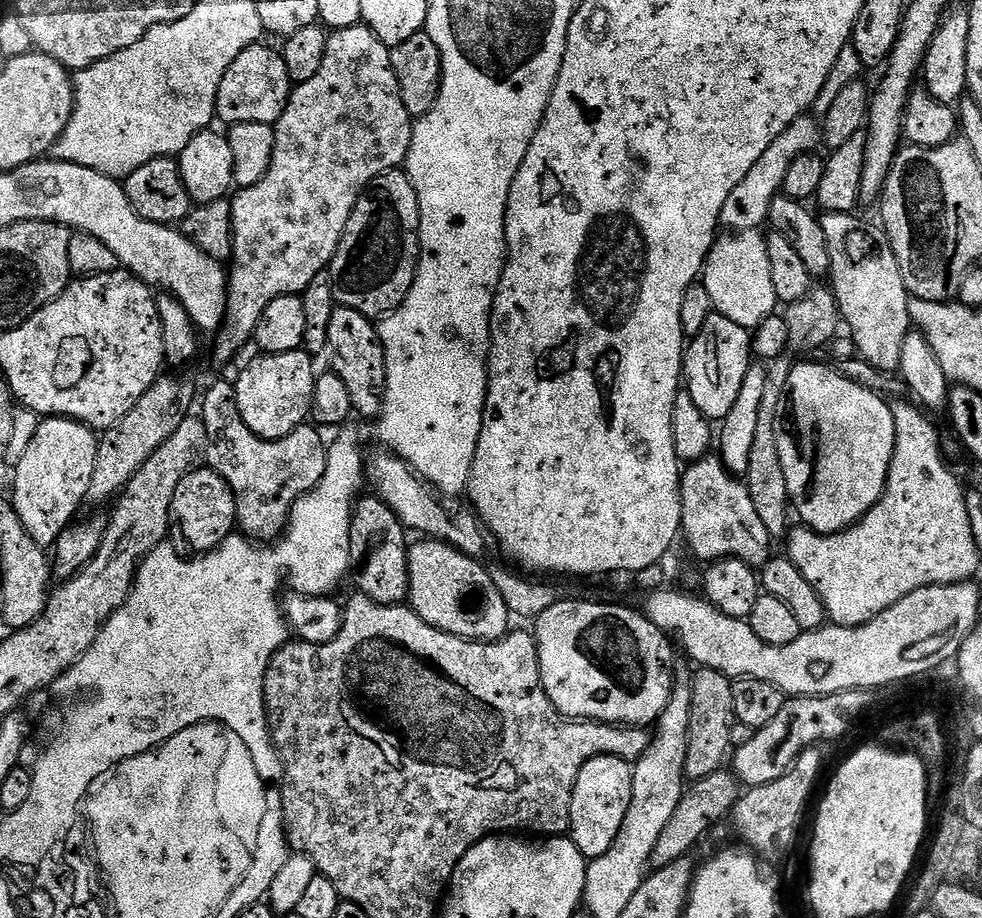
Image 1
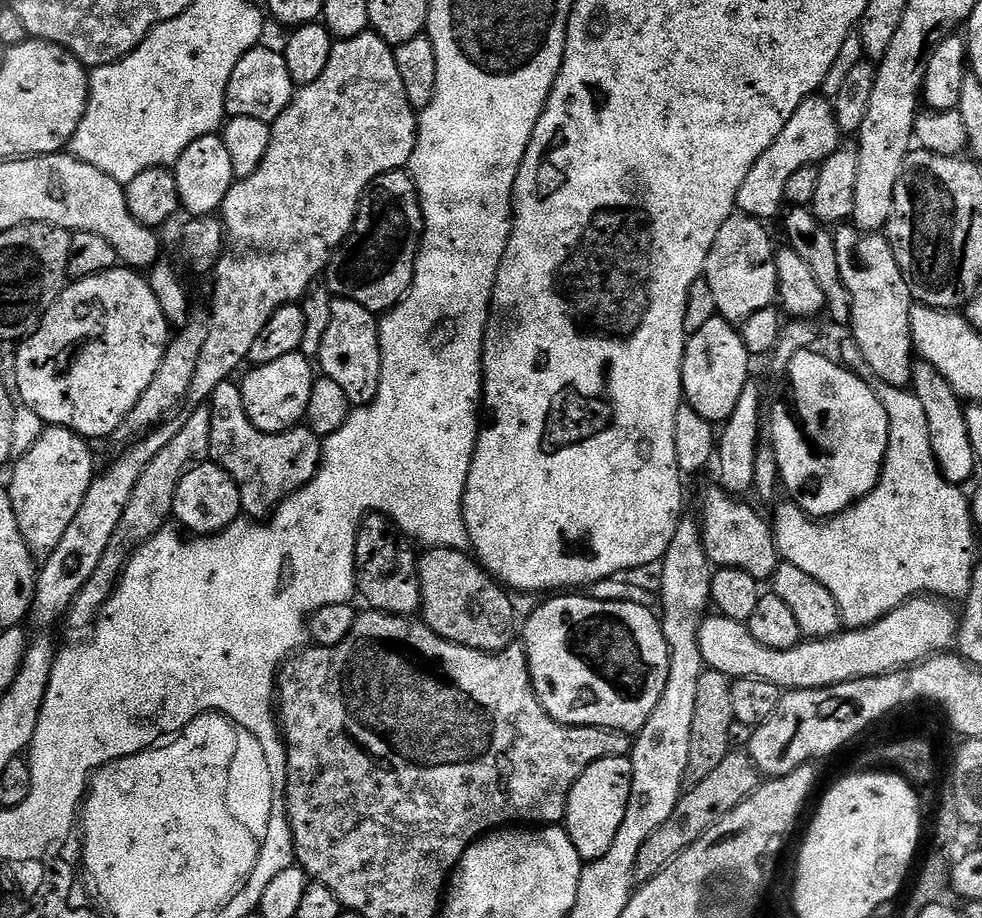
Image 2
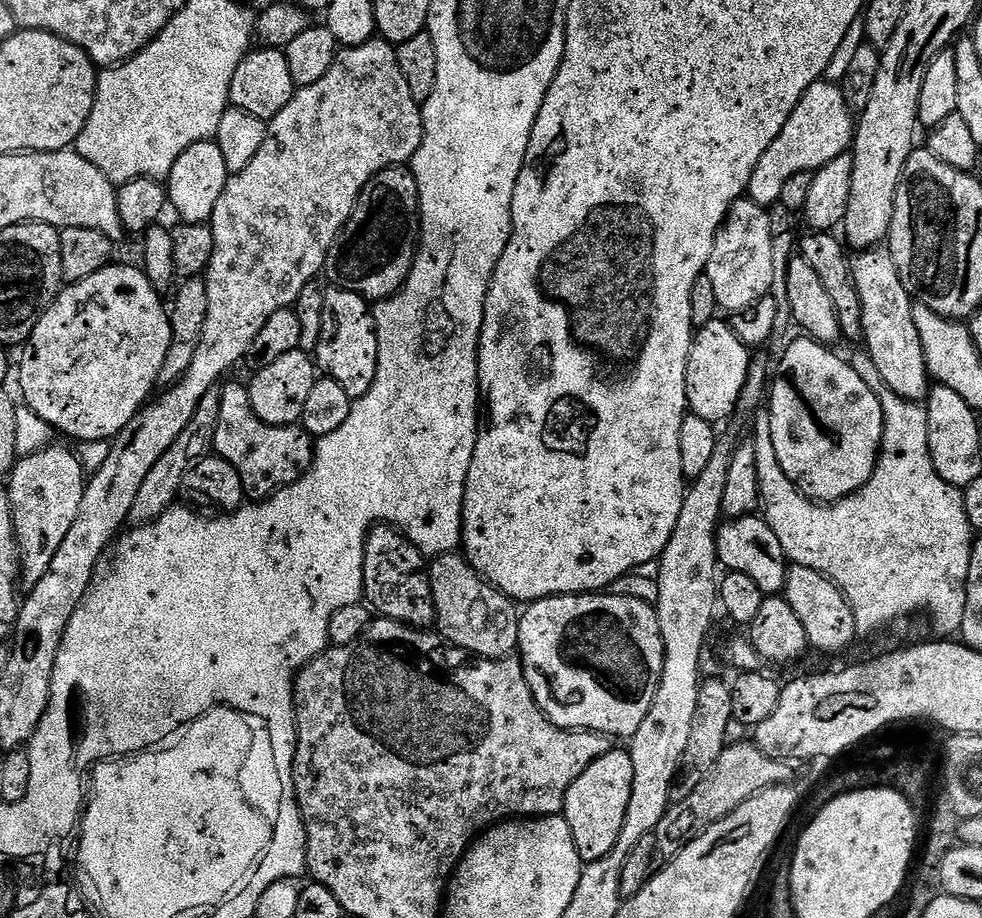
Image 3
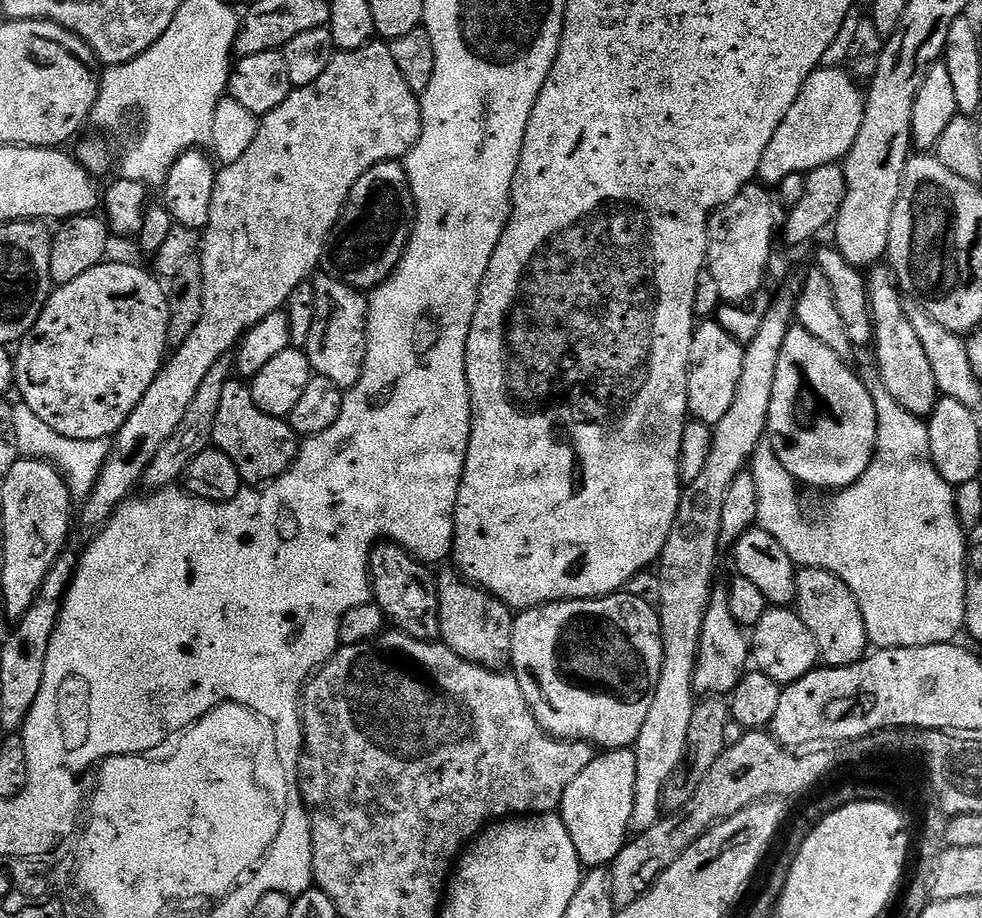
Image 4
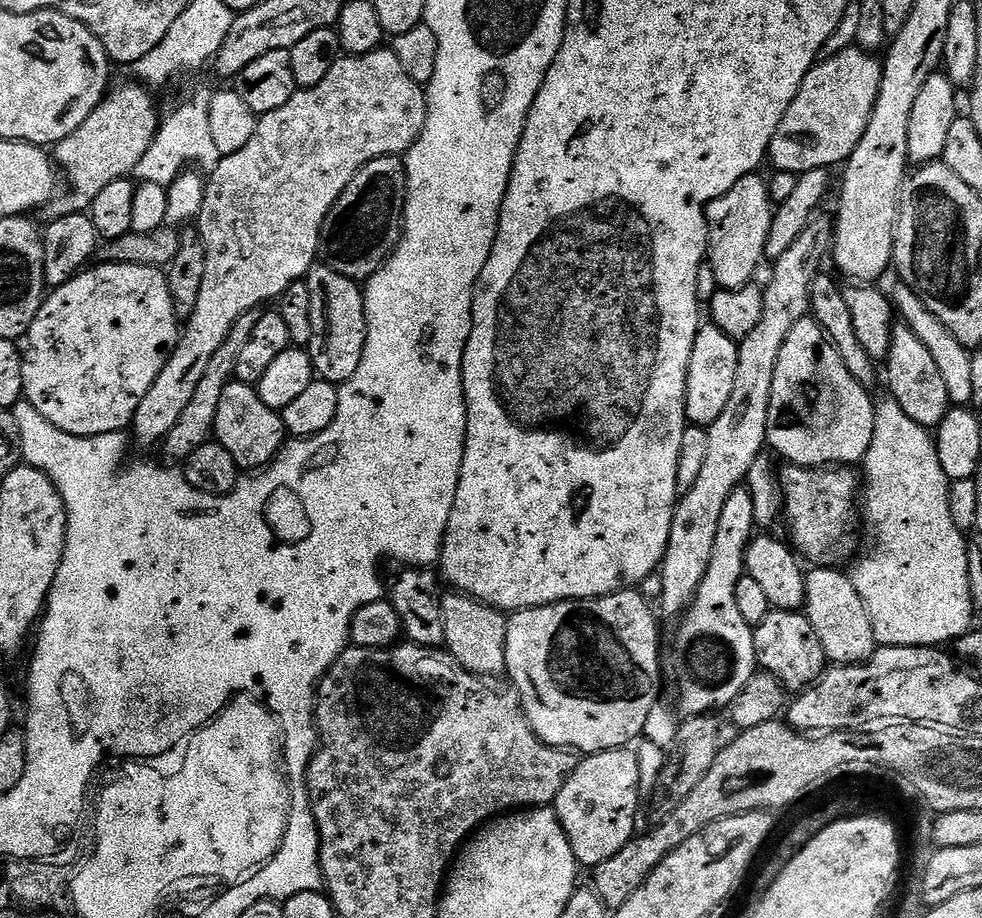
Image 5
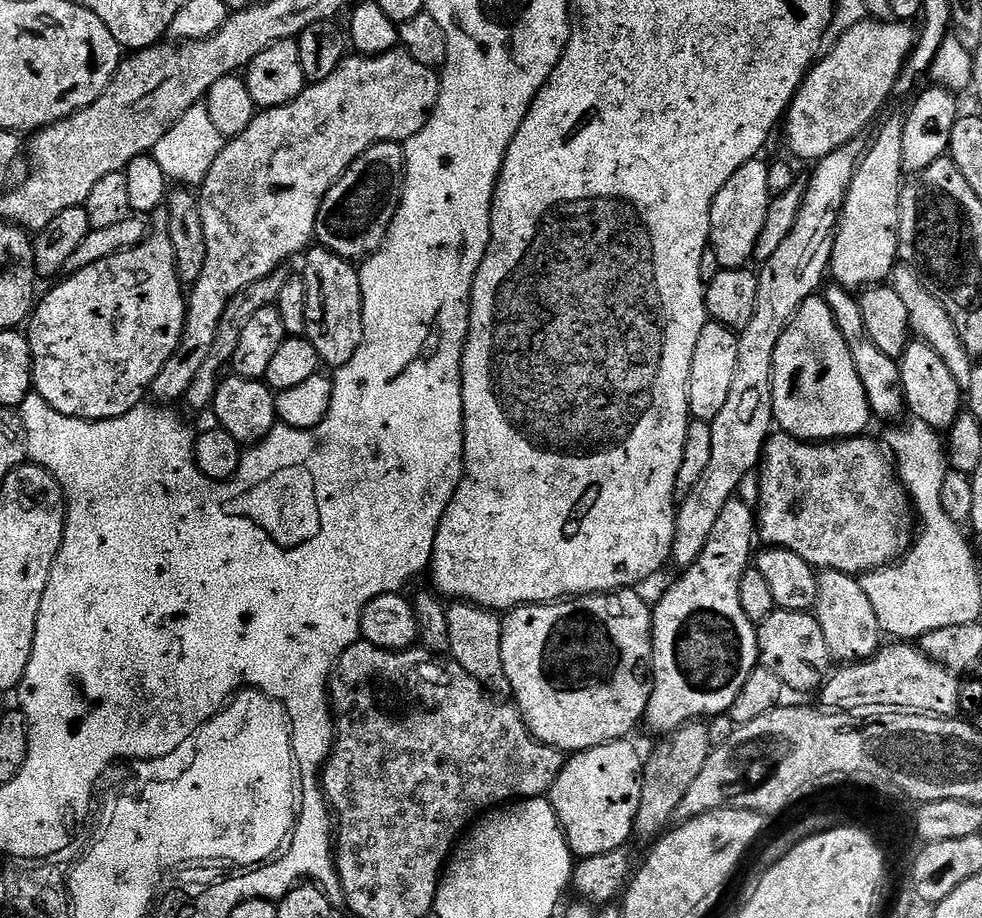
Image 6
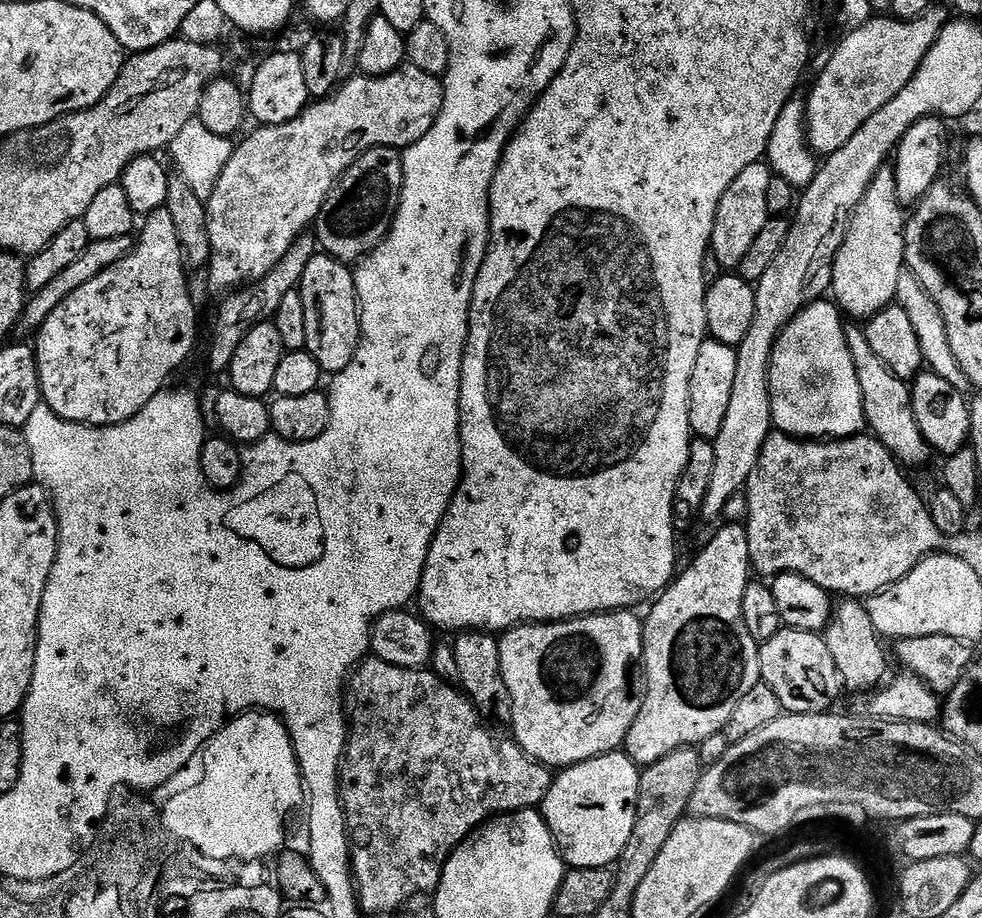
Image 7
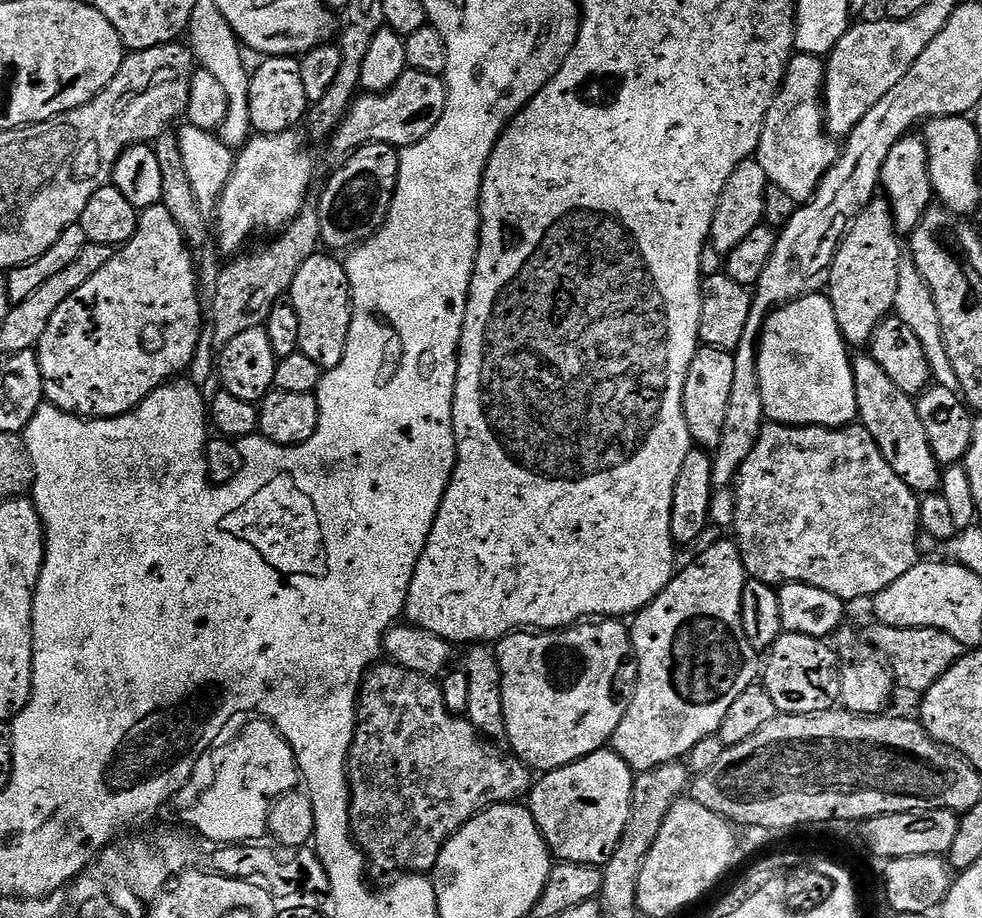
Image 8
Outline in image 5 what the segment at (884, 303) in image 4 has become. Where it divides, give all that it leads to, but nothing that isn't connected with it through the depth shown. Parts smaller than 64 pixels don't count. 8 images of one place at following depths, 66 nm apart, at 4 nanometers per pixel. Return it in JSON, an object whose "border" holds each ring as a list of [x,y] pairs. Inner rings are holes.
{"border":[[[900,322],[892,330],[892,349],[888,351],[888,388],[896,399],[896,404],[916,424],[935,430],[940,427],[945,414],[948,413],[950,401],[946,378],[942,378],[942,370],[938,370],[938,362],[934,362],[934,354],[926,350],[924,341],[918,338],[914,330]]]}

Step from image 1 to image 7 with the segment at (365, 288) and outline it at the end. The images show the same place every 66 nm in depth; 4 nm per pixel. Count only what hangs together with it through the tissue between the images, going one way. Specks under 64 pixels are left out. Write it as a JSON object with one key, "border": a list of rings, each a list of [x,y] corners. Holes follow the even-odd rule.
{"border":[[[371,148],[364,152],[344,171],[343,176],[332,189],[316,217],[314,235],[319,247],[335,260],[359,262],[368,253],[388,237],[392,229],[392,219],[396,216],[396,207],[400,205],[400,195],[404,189],[404,157],[394,148]]]}

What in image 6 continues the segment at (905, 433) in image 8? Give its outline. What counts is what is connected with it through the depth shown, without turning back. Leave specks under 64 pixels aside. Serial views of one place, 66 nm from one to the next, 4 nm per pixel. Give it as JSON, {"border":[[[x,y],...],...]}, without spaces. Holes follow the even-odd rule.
{"border":[[[835,282],[829,283],[823,289],[822,298],[827,302],[833,322],[852,355],[852,362],[862,382],[862,390],[866,390],[868,404],[872,407],[873,417],[896,420],[900,415],[905,415],[904,392],[900,388],[900,365],[893,357],[882,354],[882,350],[878,350],[878,346],[870,342],[864,330],[859,299],[849,289]]]}

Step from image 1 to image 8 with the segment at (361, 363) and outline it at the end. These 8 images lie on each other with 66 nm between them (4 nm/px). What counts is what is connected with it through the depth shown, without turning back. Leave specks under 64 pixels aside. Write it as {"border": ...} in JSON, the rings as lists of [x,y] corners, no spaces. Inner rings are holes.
{"border":[[[317,254],[306,258],[306,262],[302,262],[302,270],[298,270],[298,274],[294,274],[294,282],[292,283],[290,289],[290,299],[294,310],[298,314],[298,342],[300,343],[299,352],[301,352],[306,358],[310,358],[310,362],[314,362],[320,367],[321,370],[327,370],[338,366],[338,362],[342,362],[342,354],[346,354],[346,342],[350,338],[350,322],[352,321],[352,287],[348,281],[348,275],[344,269],[343,263],[338,259],[335,260],[335,255],[324,254],[328,256],[323,256],[323,254]]]}

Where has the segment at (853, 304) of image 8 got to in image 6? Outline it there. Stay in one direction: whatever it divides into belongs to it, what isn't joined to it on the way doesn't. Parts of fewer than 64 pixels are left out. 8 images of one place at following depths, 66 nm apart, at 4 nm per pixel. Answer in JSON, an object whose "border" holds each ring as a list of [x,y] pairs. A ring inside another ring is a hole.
{"border":[[[903,115],[892,116],[877,130],[872,144],[870,140],[864,155],[860,157],[860,164],[856,167],[856,173],[850,182],[844,209],[840,211],[840,225],[836,228],[830,265],[831,279],[846,289],[868,290],[873,286],[883,285],[897,267],[900,254],[900,194],[902,181],[906,176],[902,162],[904,122]]]}

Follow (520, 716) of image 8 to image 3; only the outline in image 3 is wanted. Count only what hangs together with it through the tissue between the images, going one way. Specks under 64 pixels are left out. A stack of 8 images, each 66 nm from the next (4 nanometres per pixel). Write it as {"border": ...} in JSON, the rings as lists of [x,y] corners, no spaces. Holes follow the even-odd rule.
{"border":[[[577,594],[574,596],[548,596],[544,600],[534,600],[523,609],[518,630],[518,659],[524,668],[526,682],[530,686],[536,705],[544,711],[544,717],[555,728],[571,728],[577,732],[601,732],[613,738],[630,738],[642,726],[646,714],[650,714],[650,706],[654,706],[654,694],[658,694],[658,686],[662,678],[664,665],[664,643],[662,630],[658,626],[658,614],[651,603],[639,600],[636,596],[608,596],[612,594]]]}

